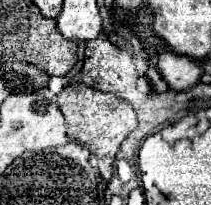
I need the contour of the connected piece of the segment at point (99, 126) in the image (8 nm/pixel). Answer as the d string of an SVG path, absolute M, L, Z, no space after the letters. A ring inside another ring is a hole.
M85 84L65 86L57 96L57 104L67 120L67 136L93 146L93 152L99 158L99 174L103 176L103 180L109 182L111 174L113 174L115 154L117 154L121 142L137 128L137 116L135 116L133 106L129 102L117 98L115 94L101 92L101 90L89 88Z

